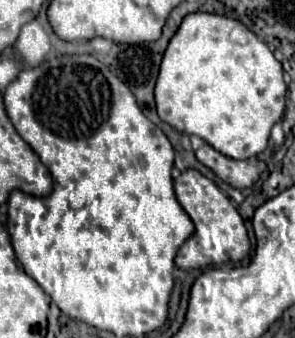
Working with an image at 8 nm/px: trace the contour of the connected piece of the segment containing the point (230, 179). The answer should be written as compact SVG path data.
M203 145L201 149L195 151L195 155L219 179L223 179L225 183L229 183L235 189L251 187L259 179L259 175L265 171L265 163L259 161L257 157L251 157L251 159L245 159L245 161L237 161L237 159L225 157L217 149L213 149L211 145Z

